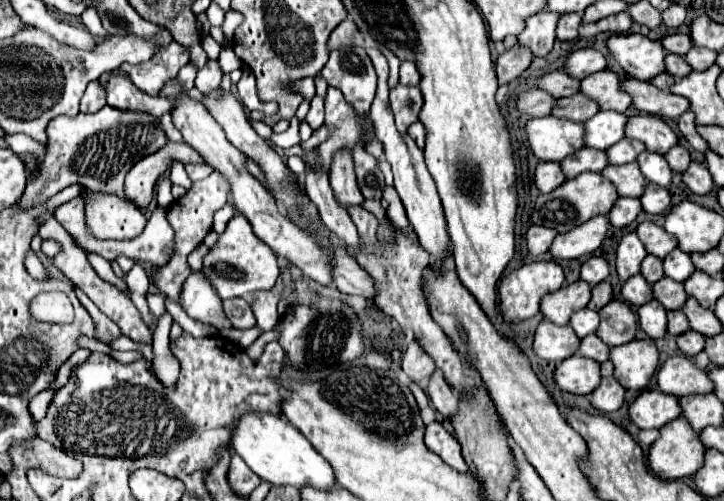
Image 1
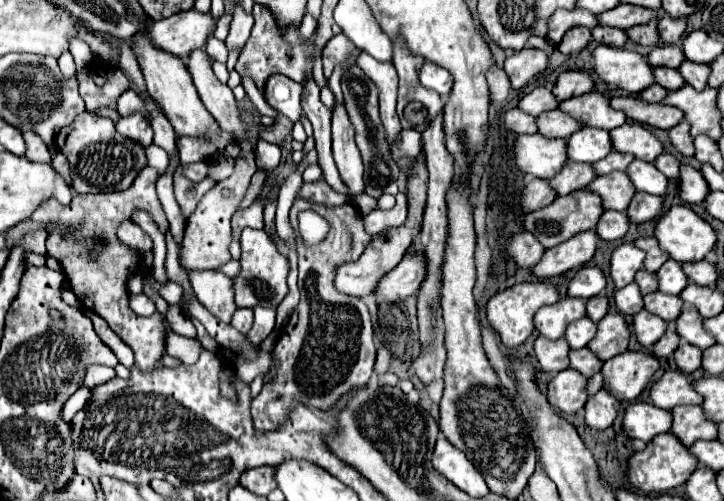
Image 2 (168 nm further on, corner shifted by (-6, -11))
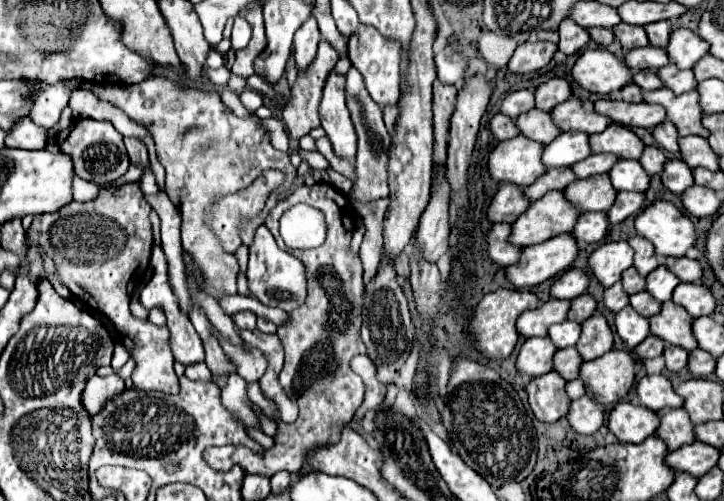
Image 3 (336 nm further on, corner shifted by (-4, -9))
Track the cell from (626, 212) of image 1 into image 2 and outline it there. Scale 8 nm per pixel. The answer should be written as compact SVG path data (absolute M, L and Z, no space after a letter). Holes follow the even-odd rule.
M606 210L606 212L600 216L594 232L596 232L598 238L602 238L602 240L618 240L618 238L622 238L622 236L628 232L628 226L630 226L630 220L628 220L626 212Z

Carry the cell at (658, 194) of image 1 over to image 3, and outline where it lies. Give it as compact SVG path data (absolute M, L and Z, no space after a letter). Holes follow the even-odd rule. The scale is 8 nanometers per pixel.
M618 192L614 206L608 210L608 218L612 224L624 222L628 216L638 214L644 208L642 192Z

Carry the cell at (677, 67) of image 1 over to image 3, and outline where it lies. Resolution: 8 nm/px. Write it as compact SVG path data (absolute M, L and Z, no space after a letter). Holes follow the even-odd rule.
M640 70L632 76L632 82L638 84L642 90L658 90L662 88L662 80L654 70Z

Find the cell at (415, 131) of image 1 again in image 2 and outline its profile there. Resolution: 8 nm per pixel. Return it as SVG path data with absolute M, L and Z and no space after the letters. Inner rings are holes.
M402 130L398 144L391 148L392 159L396 162L404 156L418 156L420 152L422 152L422 140L420 132L416 130Z

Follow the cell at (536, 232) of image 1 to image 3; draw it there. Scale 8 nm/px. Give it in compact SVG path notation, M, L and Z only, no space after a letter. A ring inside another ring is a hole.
M494 224L488 234L488 254L498 266L512 266L522 254L522 248L510 242L510 230L510 224Z

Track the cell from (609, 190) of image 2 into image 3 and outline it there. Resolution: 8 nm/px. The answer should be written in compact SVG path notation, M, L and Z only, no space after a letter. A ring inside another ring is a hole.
M598 174L590 176L586 180L574 180L570 186L566 186L566 198L576 204L582 212L590 210L604 210L608 212L614 204L618 190L610 186L610 174Z

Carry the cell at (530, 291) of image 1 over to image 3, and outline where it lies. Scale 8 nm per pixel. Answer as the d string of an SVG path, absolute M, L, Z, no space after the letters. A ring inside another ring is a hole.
M498 288L496 292L486 294L474 312L474 318L470 320L470 332L476 336L476 348L492 358L496 352L500 352L504 358L512 354L516 342L518 342L518 330L516 330L516 320L524 310L536 308L540 304L540 298L530 292L530 290L512 290L512 288Z

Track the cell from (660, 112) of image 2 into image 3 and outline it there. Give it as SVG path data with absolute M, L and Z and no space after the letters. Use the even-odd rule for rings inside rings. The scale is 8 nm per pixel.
M598 100L594 102L594 110L612 118L612 122L628 126L628 128L654 128L666 120L666 110L658 104L632 104L624 100Z

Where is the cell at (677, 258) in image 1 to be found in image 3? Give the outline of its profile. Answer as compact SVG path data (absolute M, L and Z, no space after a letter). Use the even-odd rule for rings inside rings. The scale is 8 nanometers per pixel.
M658 266L646 276L646 292L650 292L658 302L670 300L678 284L678 276L674 276L674 272L670 272L666 266Z

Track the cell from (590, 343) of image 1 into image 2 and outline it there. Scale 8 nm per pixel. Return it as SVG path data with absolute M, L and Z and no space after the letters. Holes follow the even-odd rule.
M588 348L570 350L570 368L578 370L586 378L600 372L600 364L602 364L602 360L598 360Z

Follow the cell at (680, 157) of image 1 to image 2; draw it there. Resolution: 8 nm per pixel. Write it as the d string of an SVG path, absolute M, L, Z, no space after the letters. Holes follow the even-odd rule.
M660 154L656 160L654 160L654 166L666 176L666 178L678 178L678 168L680 168L680 162L672 156L672 154Z

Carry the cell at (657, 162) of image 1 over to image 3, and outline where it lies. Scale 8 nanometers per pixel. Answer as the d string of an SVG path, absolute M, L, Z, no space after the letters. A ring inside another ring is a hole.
M618 160L610 170L610 180L616 190L634 190L646 192L650 186L650 174L642 170L638 160Z

